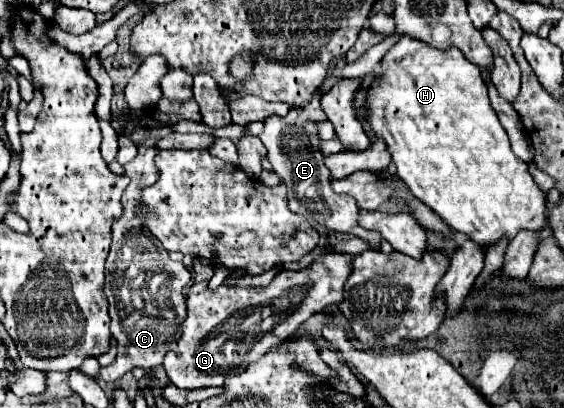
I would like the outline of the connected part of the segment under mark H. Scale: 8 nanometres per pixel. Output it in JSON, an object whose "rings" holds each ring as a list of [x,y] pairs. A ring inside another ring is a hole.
{"rings":[[[399,35],[399,41],[381,59],[381,73],[367,89],[363,115],[373,133],[387,143],[397,177],[451,229],[489,247],[503,235],[513,239],[521,229],[539,231],[545,227],[545,195],[529,175],[527,163],[511,151],[509,135],[489,101],[487,85],[481,79],[479,69],[455,47],[439,51],[419,39]]]}

